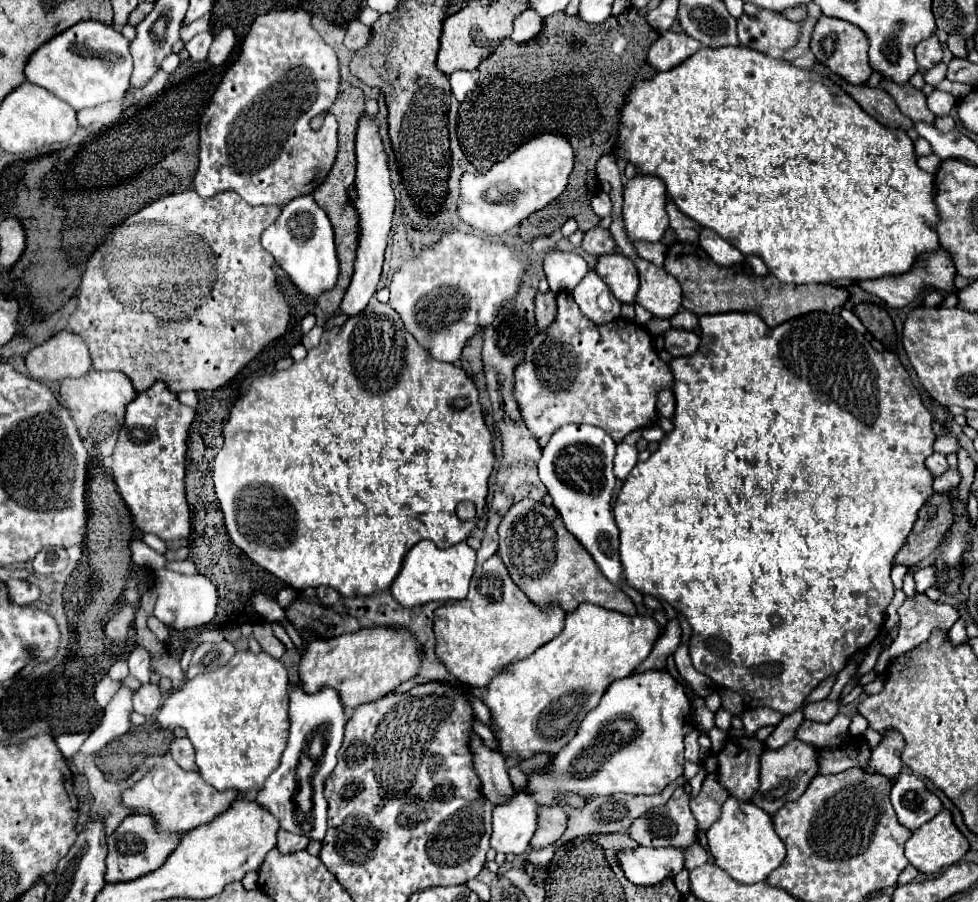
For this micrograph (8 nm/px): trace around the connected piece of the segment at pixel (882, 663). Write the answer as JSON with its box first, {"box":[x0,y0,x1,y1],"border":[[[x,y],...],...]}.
{"box":[875,592,959,674],"border":[[[915,592],[913,598],[907,598],[899,608],[899,636],[893,644],[881,652],[875,664],[875,674],[883,674],[887,670],[889,660],[905,654],[925,642],[933,628],[951,628],[959,618],[957,610],[951,604],[941,604],[929,600],[923,592]]]}

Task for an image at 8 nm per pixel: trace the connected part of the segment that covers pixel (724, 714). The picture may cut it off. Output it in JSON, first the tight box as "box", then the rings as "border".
{"box":[715,708,733,730],"border":[[[719,708],[717,712],[715,712],[715,726],[719,728],[719,730],[731,730],[731,720],[733,720],[733,716],[727,712],[727,710],[723,710],[723,708]]]}

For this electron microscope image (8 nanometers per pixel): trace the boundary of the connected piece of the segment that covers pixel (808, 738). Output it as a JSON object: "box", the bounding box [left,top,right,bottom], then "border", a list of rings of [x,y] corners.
{"box":[795,714,851,748],"border":[[[837,714],[827,724],[817,724],[817,722],[811,722],[811,720],[803,720],[799,724],[799,728],[795,730],[795,740],[811,744],[815,748],[841,744],[847,738],[849,722],[851,722],[851,718],[847,718],[845,714]]]}

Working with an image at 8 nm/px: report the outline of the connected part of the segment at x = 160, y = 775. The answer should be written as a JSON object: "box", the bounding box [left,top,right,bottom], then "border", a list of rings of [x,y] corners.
{"box":[121,754,243,832],"border":[[[163,754],[161,760],[129,790],[121,794],[121,804],[131,810],[131,814],[149,814],[155,820],[155,826],[159,832],[189,832],[197,826],[209,824],[219,814],[231,808],[235,800],[239,800],[243,794],[223,794],[217,792],[213,786],[205,784],[201,780],[199,772],[187,772],[175,764],[171,754]]]}

